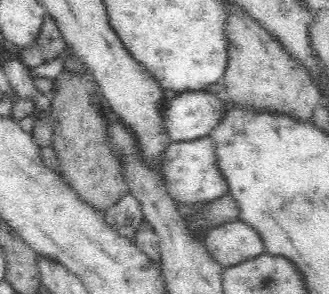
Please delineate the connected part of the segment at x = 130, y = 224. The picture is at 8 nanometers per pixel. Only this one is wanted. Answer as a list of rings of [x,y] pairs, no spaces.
[[[132,191],[122,194],[118,202],[112,205],[103,216],[110,228],[130,240],[133,240],[144,220],[142,206]]]

